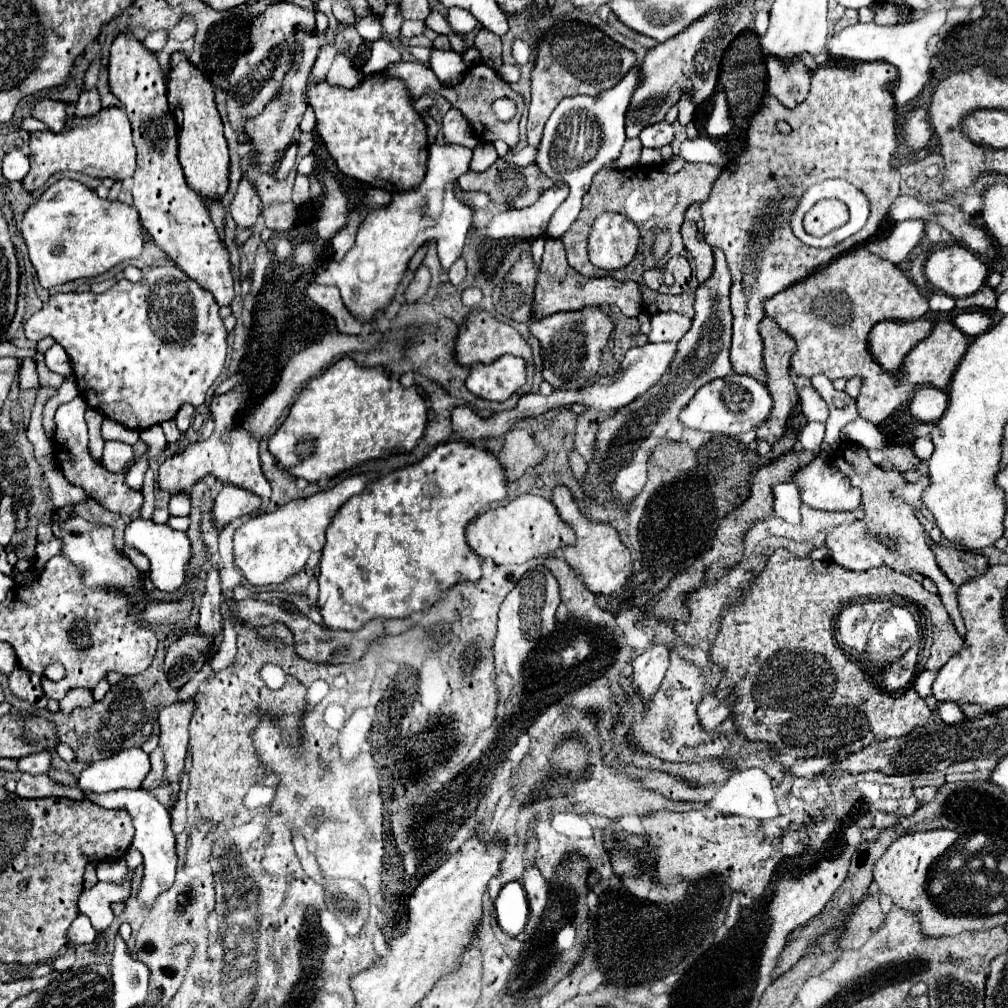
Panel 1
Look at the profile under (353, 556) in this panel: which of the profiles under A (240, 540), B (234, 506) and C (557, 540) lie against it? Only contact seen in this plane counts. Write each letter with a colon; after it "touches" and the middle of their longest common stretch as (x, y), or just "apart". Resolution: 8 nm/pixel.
A: touches (341, 506)
B: apart
C: touches (467, 542)

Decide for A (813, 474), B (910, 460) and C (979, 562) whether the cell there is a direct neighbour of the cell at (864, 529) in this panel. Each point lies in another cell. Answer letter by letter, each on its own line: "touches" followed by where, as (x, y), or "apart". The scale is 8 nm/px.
A: touches (847, 479)
B: touches (871, 460)
C: touches (939, 567)

